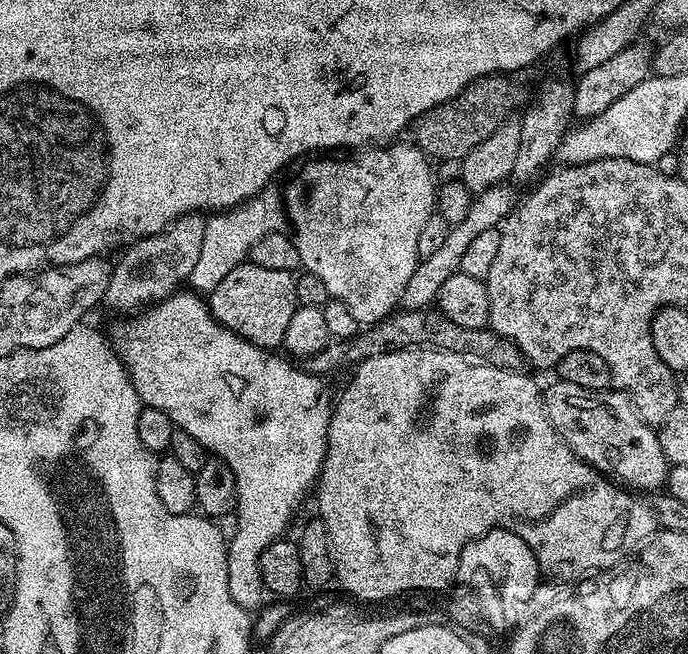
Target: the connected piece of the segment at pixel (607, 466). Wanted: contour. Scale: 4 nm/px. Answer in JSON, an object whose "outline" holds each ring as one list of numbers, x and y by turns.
{"outline":[[557,379,555,383,543,389,544,405,554,430,558,430,566,446,574,450,579,460,584,460,597,472,607,473,632,490,660,490,667,485,670,465,662,452,657,429,636,413,636,407,623,392,582,390,582,386,574,386,574,382,562,379]]}

